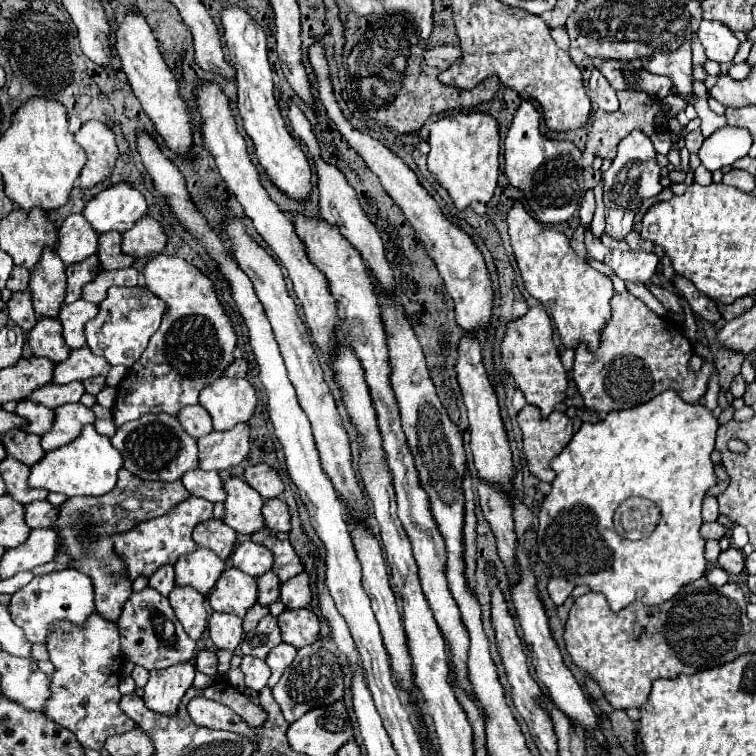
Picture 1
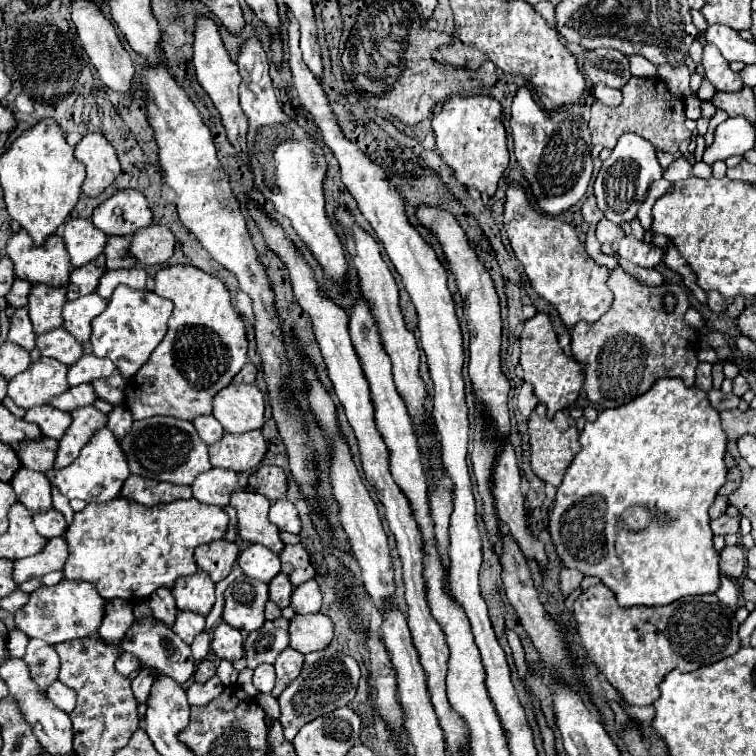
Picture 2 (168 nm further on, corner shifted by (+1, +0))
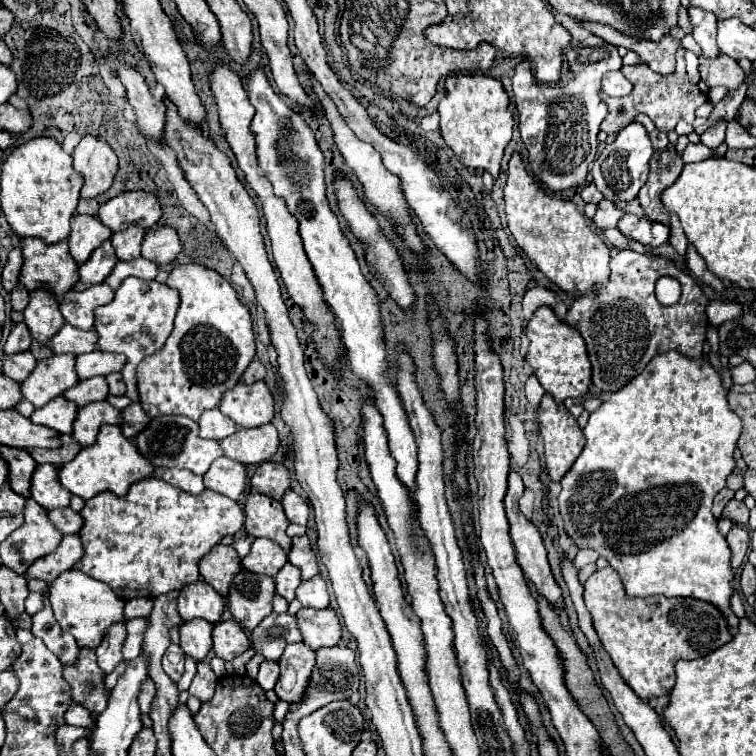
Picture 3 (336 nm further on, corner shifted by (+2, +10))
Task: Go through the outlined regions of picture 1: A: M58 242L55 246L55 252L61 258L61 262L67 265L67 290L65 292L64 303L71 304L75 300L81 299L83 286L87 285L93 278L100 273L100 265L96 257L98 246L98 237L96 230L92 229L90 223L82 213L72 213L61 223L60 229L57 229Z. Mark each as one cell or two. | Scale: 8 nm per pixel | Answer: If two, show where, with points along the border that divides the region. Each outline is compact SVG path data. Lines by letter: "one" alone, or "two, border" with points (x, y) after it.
A: two, border (95, 255), (90, 255), (81, 261), (67, 265)

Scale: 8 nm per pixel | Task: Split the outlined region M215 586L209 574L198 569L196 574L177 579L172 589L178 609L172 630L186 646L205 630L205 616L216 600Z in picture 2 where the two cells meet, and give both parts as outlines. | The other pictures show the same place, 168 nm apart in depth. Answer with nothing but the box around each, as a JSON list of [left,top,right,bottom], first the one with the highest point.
[[172,569,216,616],[172,611,205,646]]

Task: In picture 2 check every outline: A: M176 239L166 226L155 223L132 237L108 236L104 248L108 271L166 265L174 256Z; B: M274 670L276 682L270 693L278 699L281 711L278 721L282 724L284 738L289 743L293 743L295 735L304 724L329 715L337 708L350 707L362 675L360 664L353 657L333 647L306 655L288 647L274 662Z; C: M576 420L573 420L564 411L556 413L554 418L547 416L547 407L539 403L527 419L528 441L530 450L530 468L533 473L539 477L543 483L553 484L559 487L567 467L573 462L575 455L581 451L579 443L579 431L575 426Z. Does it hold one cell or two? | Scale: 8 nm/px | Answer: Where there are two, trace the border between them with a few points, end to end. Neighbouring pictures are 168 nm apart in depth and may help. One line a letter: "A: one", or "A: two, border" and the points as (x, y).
A: two, border (132, 237), (129, 252), (134, 257), (137, 265)
B: two, border (304, 655), (303, 665), (299, 673), (282, 690), (278, 698)
C: one

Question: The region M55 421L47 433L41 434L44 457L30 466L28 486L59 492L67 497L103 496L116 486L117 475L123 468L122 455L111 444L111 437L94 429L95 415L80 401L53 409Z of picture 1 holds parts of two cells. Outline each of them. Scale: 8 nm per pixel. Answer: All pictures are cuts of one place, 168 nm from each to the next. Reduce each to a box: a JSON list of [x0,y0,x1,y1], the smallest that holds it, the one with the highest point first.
[[40,401,95,451],[28,424,123,497]]

